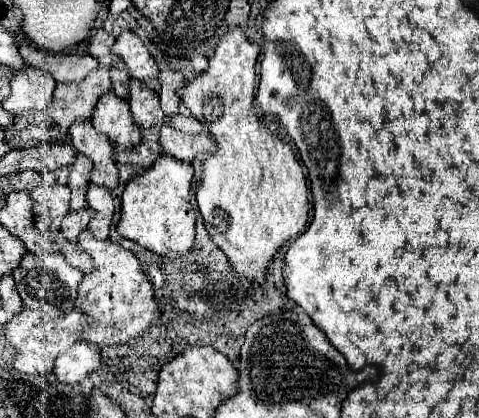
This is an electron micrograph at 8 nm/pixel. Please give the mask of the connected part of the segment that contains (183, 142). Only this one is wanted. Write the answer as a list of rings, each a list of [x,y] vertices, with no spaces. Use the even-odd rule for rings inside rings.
[[[162,127],[162,137],[160,137],[160,145],[164,149],[166,155],[172,155],[180,161],[192,163],[192,159],[200,153],[202,145],[200,145],[200,137],[194,135],[186,135],[176,131],[174,127]]]

